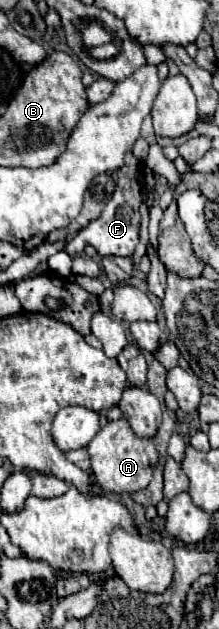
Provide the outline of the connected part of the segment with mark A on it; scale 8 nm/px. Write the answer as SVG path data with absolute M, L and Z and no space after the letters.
M126 419L108 421L88 445L92 473L104 491L134 493L144 489L152 479L152 469L158 461L154 439L140 439L134 435Z

